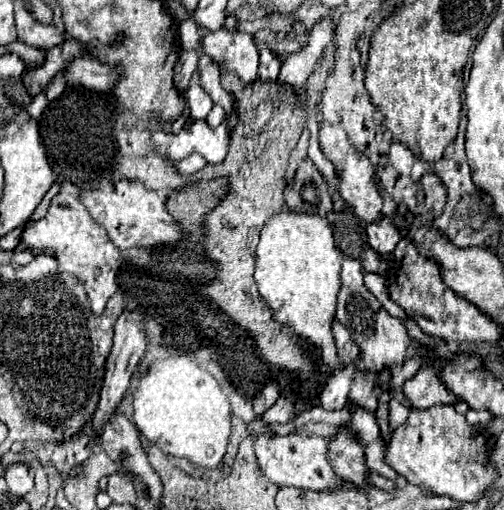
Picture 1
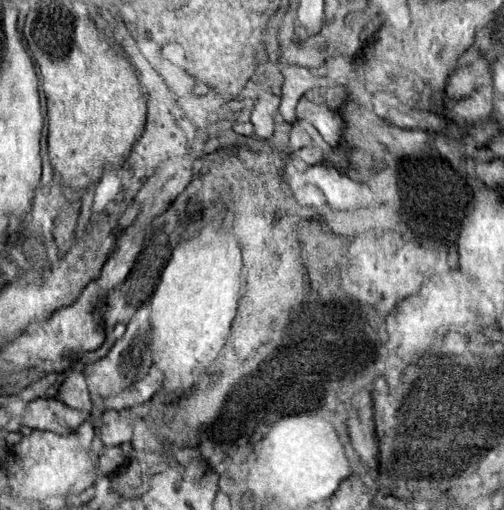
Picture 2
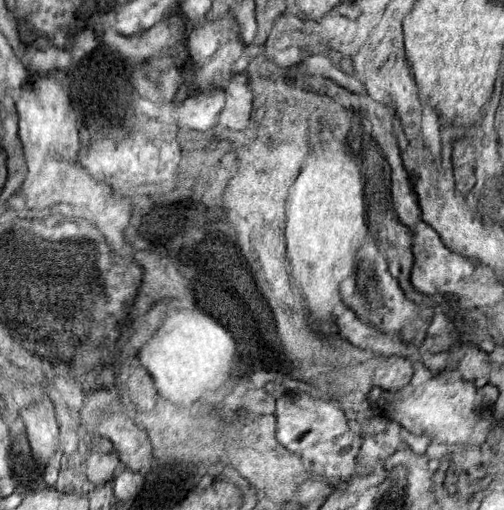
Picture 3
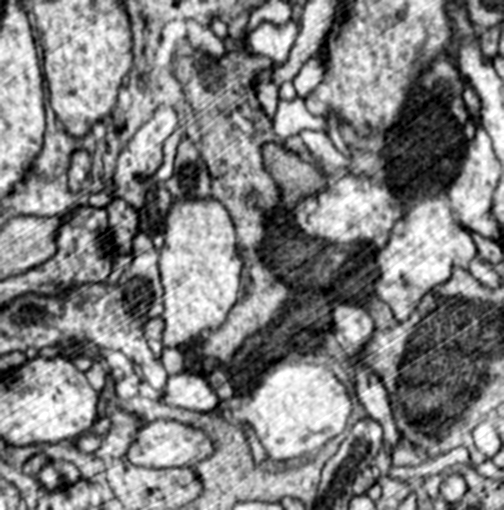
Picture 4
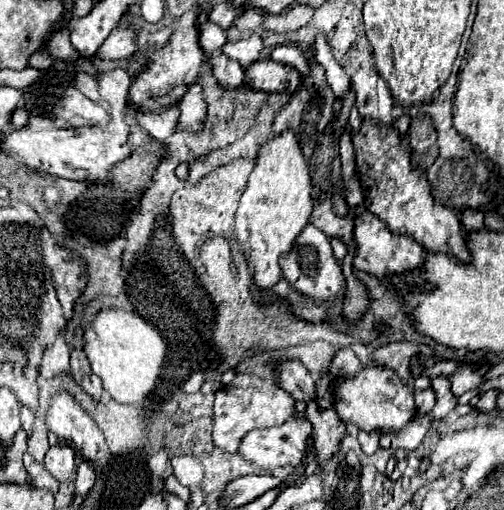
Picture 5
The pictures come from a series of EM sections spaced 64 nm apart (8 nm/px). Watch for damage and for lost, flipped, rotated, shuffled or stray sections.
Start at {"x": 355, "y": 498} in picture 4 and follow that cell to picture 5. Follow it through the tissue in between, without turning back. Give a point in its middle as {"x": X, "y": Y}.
{"x": 85, "y": 478}

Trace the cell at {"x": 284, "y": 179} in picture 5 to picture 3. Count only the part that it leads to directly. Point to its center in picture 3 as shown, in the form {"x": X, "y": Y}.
{"x": 325, "y": 215}

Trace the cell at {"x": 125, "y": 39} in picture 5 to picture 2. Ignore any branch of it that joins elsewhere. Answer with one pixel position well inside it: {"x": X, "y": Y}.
{"x": 399, "y": 143}

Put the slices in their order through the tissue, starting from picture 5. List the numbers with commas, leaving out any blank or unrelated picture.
5, 3, 2, 1, 4

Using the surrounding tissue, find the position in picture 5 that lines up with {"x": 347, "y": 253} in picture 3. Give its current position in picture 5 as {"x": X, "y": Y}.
{"x": 291, "y": 247}

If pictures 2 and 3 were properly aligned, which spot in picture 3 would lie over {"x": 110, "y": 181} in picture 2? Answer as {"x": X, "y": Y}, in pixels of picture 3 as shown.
{"x": 430, "y": 127}

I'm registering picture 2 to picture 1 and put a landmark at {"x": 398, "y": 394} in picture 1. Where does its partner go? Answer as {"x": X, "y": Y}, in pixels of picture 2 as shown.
{"x": 84, "y": 428}

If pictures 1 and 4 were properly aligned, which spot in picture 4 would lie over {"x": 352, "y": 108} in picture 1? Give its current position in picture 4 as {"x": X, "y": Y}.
{"x": 148, "y": 79}

